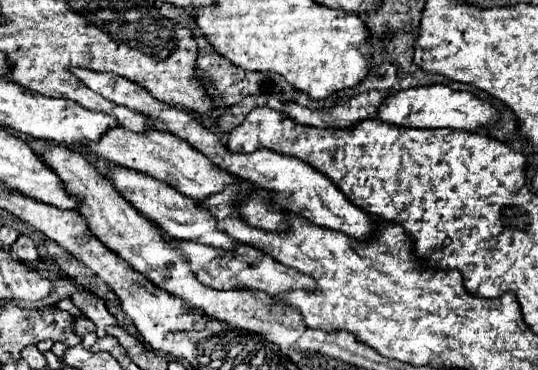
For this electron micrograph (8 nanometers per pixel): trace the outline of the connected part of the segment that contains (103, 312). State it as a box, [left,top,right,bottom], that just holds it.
[72,293,116,337]

